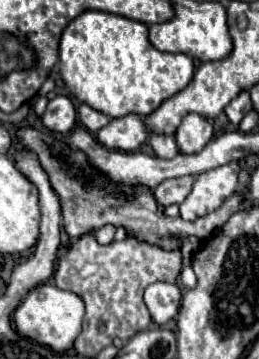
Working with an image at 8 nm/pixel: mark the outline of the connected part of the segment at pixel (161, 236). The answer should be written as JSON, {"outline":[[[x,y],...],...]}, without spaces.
{"outline":[[[20,127],[16,131],[16,137],[20,145],[32,153],[36,153],[42,169],[48,173],[50,185],[60,197],[62,217],[64,217],[64,229],[72,239],[80,239],[82,235],[100,229],[104,225],[124,227],[128,237],[136,237],[138,241],[158,245],[164,251],[176,251],[180,249],[180,243],[194,235],[198,239],[212,235],[214,231],[220,231],[222,225],[228,221],[232,213],[238,211],[238,201],[242,201],[240,195],[230,197],[230,201],[224,201],[220,209],[214,213],[198,219],[198,221],[182,221],[182,217],[166,217],[162,209],[154,209],[152,201],[148,201],[142,207],[142,189],[148,189],[146,185],[118,185],[110,177],[98,171],[90,163],[84,151],[70,147],[66,143],[66,137],[48,129],[34,129],[34,127]]]}

